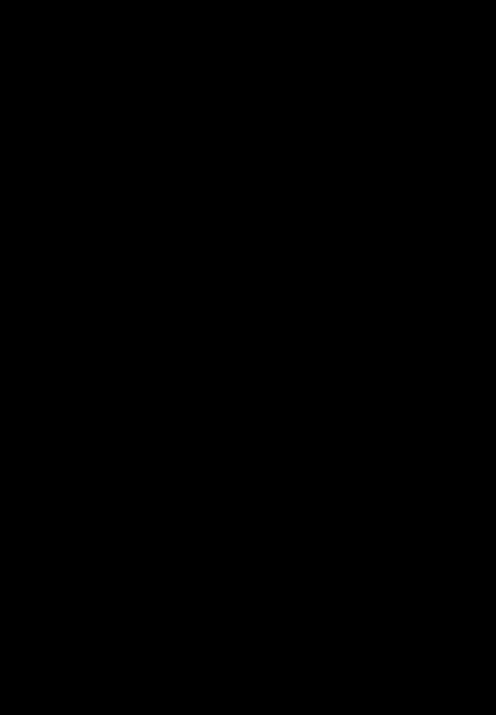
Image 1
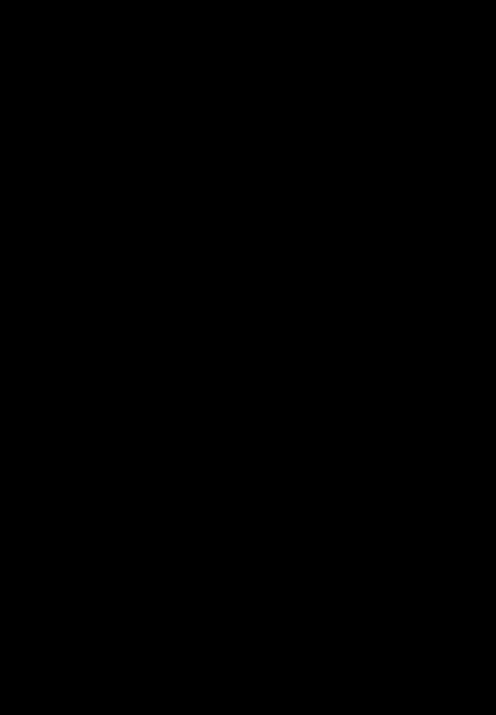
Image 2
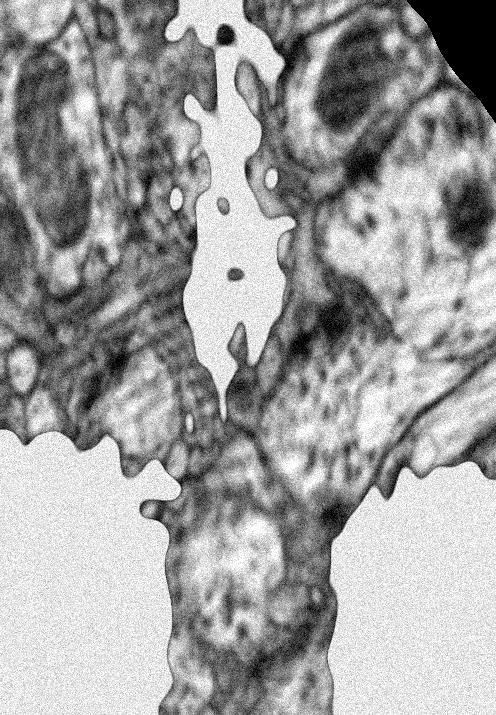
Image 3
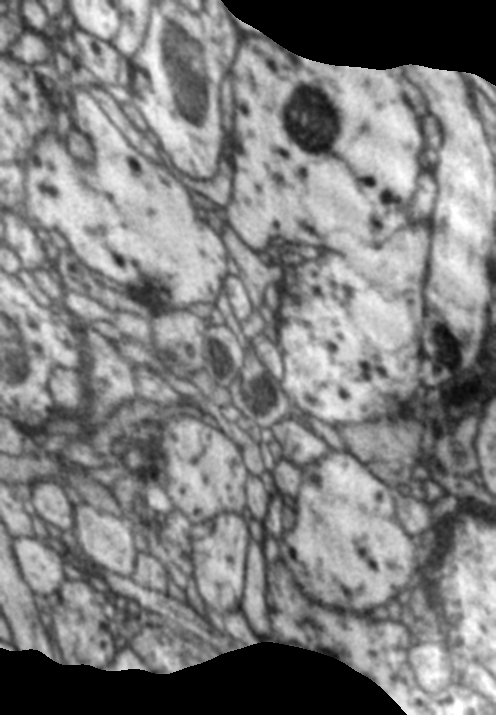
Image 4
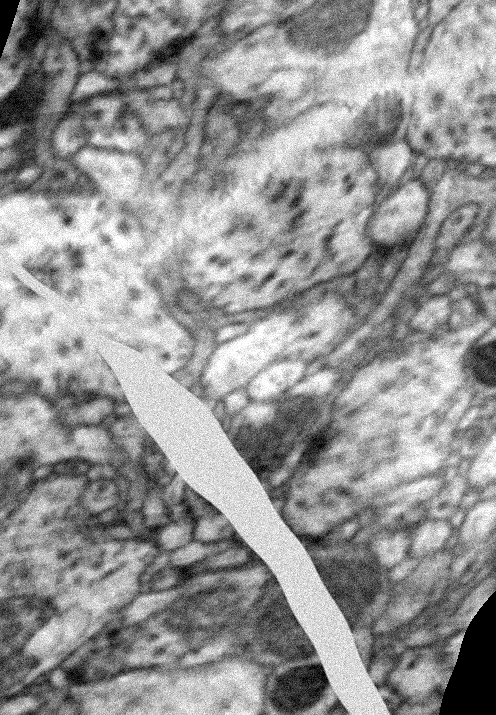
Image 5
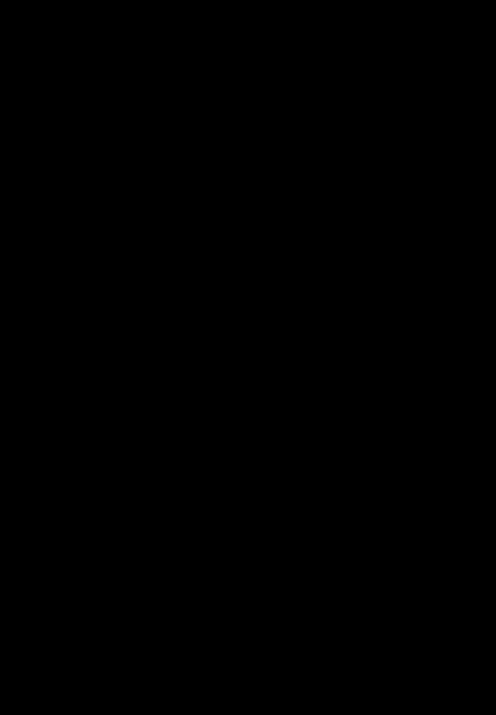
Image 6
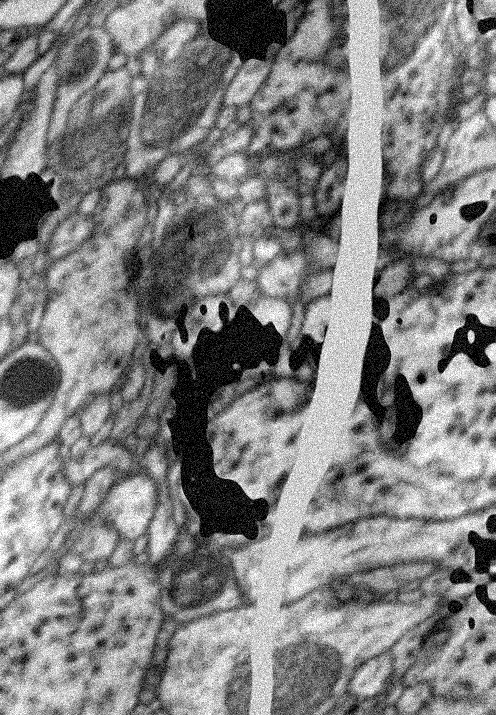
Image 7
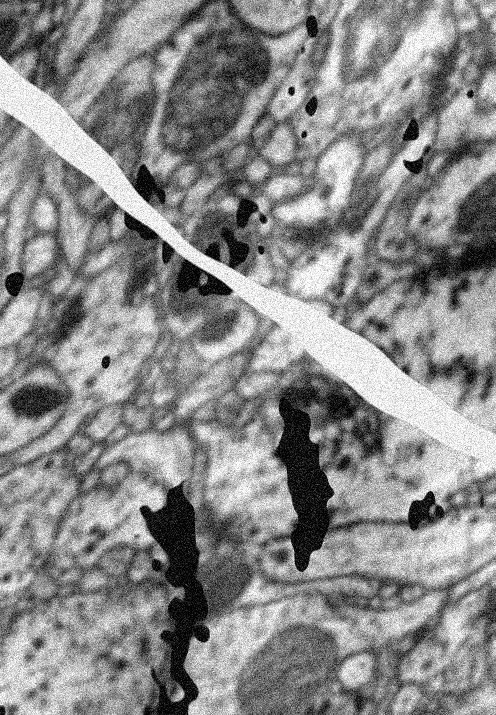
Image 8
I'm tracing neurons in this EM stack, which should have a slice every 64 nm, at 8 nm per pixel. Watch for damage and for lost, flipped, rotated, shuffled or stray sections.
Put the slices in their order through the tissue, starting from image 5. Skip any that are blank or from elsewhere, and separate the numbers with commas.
5, 7, 8, 3, 4

